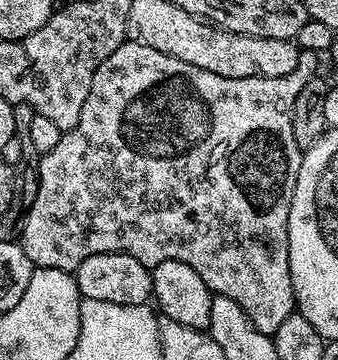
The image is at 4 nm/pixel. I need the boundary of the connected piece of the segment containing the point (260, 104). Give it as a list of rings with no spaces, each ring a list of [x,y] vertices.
[[[126,40],[94,72],[94,84],[90,84],[90,96],[86,96],[86,104],[82,104],[82,116],[78,116],[78,124],[74,128],[61,133],[58,144],[50,148],[39,159],[38,192],[31,206],[27,207],[25,218],[18,230],[18,241],[33,267],[45,266],[74,272],[86,256],[99,254],[125,254],[134,256],[149,268],[162,264],[162,260],[182,260],[188,262],[206,280],[213,295],[234,300],[242,312],[258,328],[258,332],[269,336],[278,332],[278,327],[286,316],[296,310],[296,293],[290,280],[290,248],[288,247],[288,221],[290,220],[290,204],[294,200],[294,184],[298,184],[298,168],[302,168],[304,155],[298,140],[294,140],[292,113],[294,100],[298,100],[298,92],[302,87],[317,77],[316,62],[318,56],[309,50],[301,50],[298,65],[286,76],[273,78],[227,78],[214,72],[206,72],[206,68],[194,68],[194,64],[186,64],[186,60],[178,60],[174,56],[166,56],[166,52],[158,52],[154,48],[146,48],[142,44]]]

